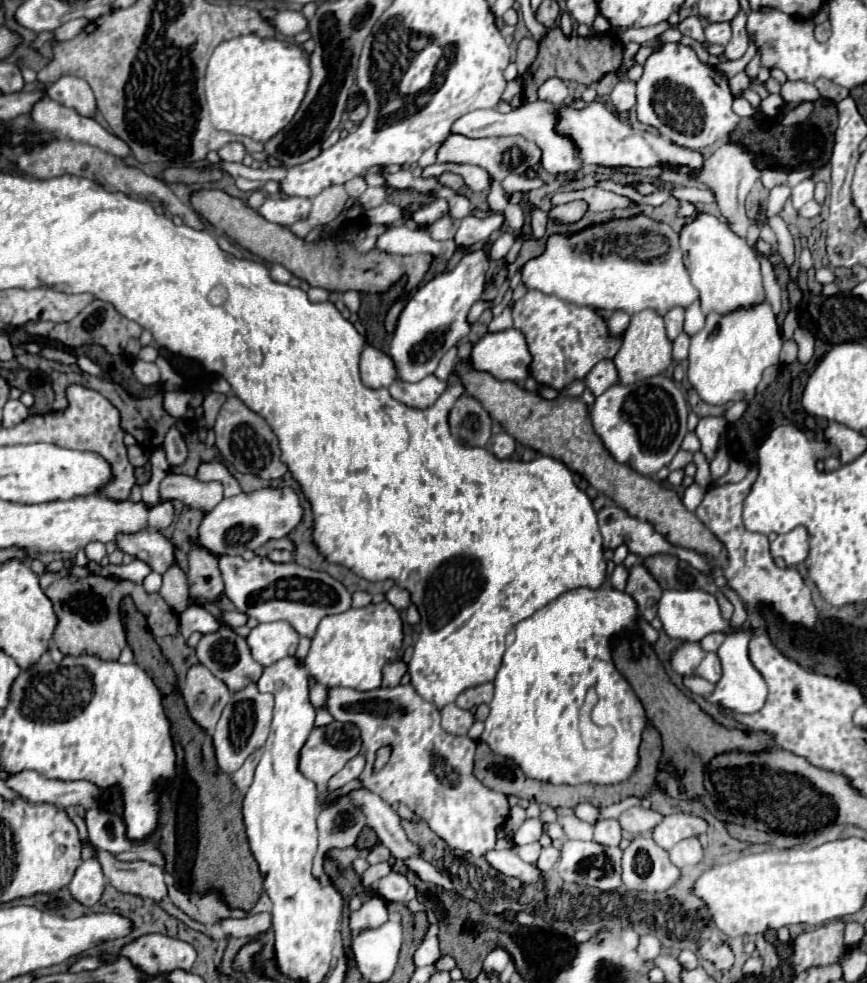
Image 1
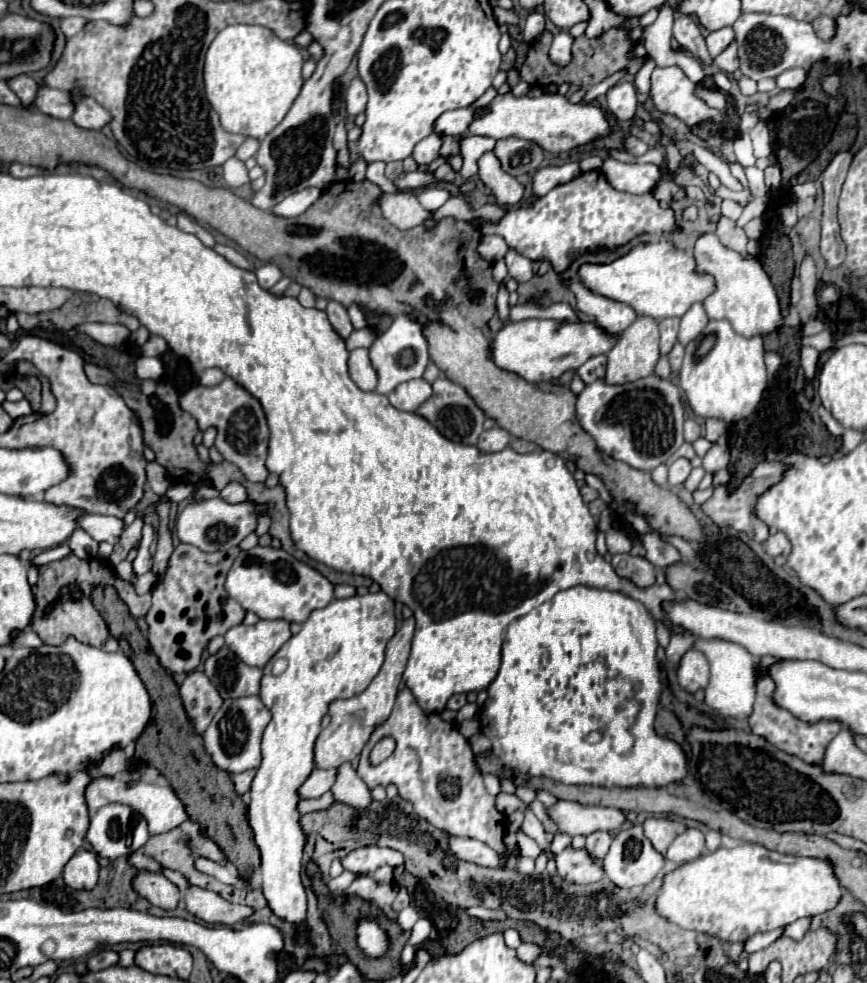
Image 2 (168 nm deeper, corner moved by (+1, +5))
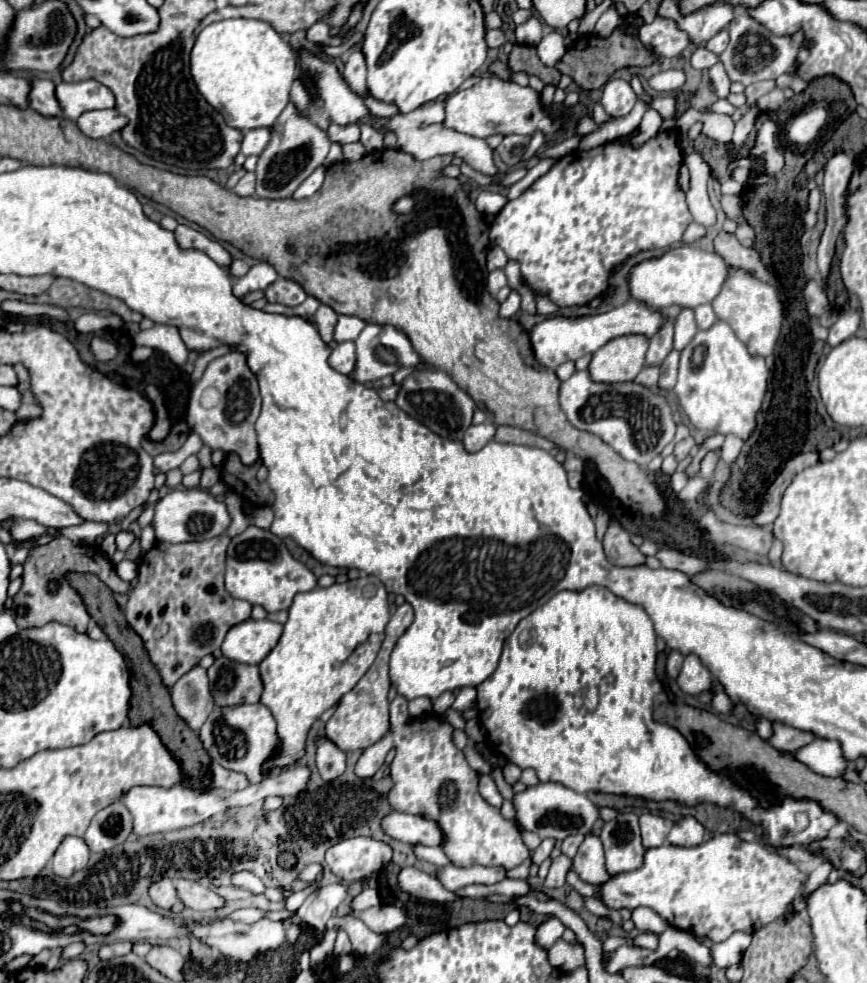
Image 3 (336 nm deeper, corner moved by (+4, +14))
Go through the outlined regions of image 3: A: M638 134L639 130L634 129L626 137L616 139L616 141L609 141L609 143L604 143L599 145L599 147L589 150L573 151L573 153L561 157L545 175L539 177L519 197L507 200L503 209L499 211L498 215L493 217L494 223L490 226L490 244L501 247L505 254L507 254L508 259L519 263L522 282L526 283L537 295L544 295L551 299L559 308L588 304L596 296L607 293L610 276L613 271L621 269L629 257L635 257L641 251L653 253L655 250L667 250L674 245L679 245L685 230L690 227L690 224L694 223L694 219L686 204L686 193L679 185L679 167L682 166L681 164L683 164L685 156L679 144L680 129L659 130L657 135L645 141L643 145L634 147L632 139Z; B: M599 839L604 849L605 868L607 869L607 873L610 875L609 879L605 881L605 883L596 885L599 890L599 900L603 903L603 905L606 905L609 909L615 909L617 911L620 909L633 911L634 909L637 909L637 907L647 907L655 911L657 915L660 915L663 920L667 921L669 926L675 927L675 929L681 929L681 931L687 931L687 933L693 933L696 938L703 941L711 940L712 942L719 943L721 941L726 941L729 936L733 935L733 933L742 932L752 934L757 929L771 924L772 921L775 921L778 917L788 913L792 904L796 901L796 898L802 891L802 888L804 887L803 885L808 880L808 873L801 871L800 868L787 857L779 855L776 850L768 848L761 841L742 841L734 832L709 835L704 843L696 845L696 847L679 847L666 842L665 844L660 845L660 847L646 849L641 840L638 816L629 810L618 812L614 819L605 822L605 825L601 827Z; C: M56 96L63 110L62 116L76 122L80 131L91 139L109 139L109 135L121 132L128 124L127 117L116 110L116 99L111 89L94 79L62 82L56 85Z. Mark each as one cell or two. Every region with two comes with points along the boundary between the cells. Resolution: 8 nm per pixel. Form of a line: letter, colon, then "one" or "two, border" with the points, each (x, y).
A: one
B: two, border (646, 849), (642, 857), (641, 866), (610, 875)
C: two, border (115, 108), (87, 110), (76, 122)

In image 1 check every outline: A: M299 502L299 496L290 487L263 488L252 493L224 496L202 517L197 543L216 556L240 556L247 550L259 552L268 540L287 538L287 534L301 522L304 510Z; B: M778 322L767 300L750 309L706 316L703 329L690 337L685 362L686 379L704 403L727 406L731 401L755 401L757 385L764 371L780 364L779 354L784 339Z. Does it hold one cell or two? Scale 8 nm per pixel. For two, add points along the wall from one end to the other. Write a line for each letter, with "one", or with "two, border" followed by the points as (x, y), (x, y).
A: one
B: one

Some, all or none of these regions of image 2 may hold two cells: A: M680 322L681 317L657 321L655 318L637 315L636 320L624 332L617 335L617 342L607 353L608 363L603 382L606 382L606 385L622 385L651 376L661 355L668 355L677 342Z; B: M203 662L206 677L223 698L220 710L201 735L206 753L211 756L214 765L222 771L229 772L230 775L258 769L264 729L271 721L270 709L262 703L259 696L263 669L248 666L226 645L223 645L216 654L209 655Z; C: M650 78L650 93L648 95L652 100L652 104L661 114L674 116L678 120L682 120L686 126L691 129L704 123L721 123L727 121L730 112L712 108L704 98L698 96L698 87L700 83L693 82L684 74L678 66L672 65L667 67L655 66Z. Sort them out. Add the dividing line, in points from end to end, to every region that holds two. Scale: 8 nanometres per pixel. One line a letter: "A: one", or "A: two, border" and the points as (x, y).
A: two, border (659, 321), (658, 345), (661, 354)
B: two, border (258, 694), (253, 693), (223, 699)
C: one

